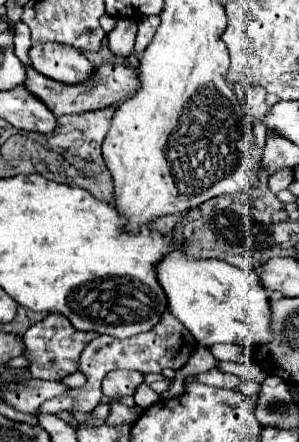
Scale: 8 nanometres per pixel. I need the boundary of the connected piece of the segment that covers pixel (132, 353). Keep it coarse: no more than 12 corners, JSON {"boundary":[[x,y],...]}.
{"boundary":[[166,312],[144,334],[94,338],[80,358],[86,384],[46,400],[42,414],[92,412],[118,368],[180,370],[194,336]]}

